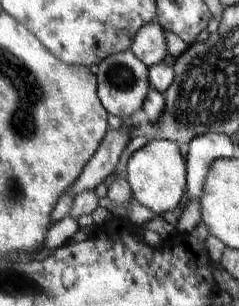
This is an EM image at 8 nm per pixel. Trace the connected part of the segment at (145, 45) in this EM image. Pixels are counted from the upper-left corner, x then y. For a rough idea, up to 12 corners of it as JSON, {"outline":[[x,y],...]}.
{"outline":[[142,26],[130,50],[149,68],[169,54],[164,30]]}

